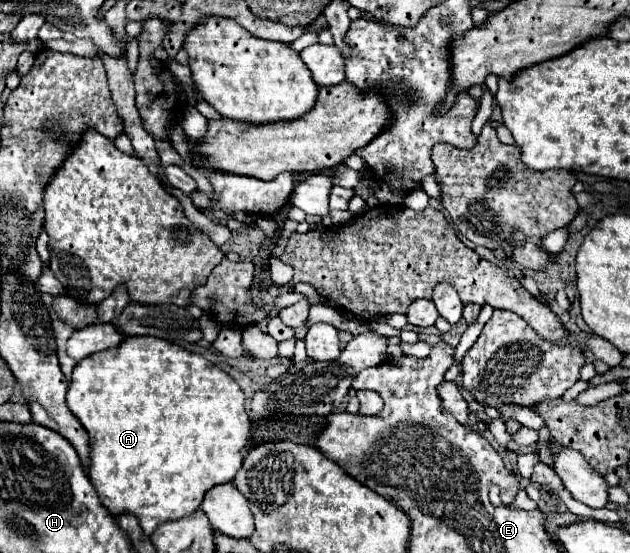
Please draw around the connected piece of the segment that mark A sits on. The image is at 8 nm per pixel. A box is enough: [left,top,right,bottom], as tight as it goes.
[66,337,250,537]

